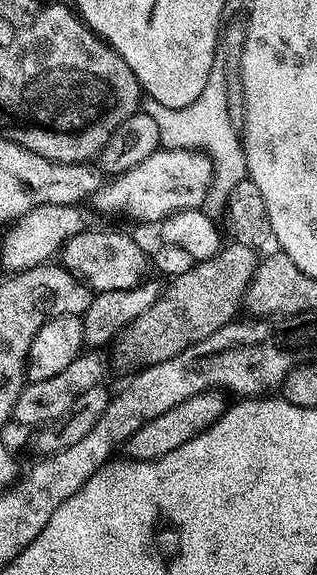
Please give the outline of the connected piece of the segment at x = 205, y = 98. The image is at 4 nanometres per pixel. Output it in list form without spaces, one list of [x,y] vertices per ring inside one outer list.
[[[223,40],[215,52],[213,67],[209,72],[209,82],[201,90],[196,101],[185,107],[167,107],[156,99],[146,97],[141,110],[157,123],[159,143],[165,148],[190,148],[207,153],[215,165],[215,179],[207,192],[206,203],[222,205],[229,194],[247,175],[247,156],[244,154],[242,137],[229,118],[228,94],[225,85],[225,63],[227,48]]]

